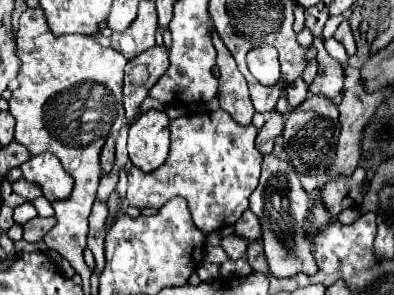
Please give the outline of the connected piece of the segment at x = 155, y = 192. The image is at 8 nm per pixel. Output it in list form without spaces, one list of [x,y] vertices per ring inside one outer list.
[[[223,109],[183,115],[171,121],[171,151],[167,161],[153,173],[143,173],[131,167],[127,203],[143,209],[159,209],[171,197],[185,197],[193,223],[211,233],[225,225],[237,223],[245,209],[249,209],[249,195],[255,191],[261,173],[263,155],[255,147],[257,129],[253,125],[239,127]]]

